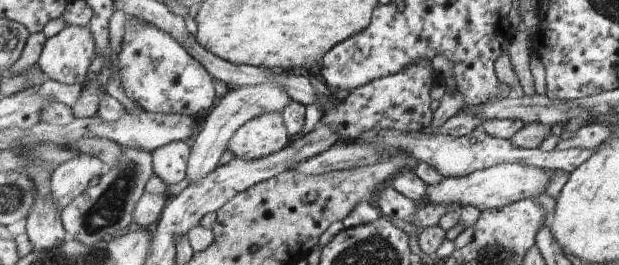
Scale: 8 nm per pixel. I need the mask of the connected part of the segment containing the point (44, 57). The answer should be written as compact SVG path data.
M66 25L62 31L49 37L44 42L40 57L37 63L44 72L53 80L68 85L85 85L88 78L89 66L97 56L97 42L93 32L88 26Z

